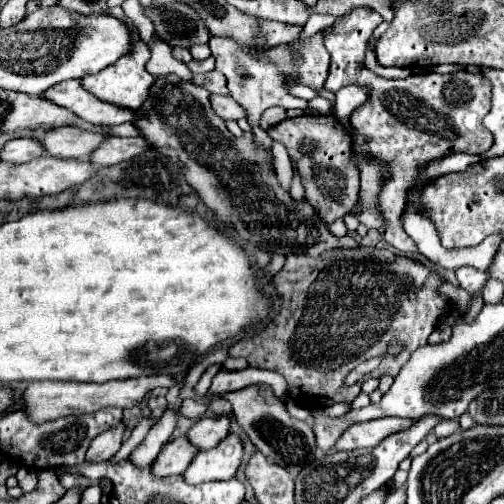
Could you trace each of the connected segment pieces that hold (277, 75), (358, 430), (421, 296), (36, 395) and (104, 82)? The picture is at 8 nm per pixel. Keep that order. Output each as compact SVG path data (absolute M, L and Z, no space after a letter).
M210 36L208 40L208 46L212 50L212 56L216 58L216 70L222 72L228 80L228 90L230 90L230 96L246 110L246 118L248 122L252 124L252 134L256 136L256 142L262 144L264 148L270 150L270 144L272 144L272 138L268 136L266 130L258 128L258 118L262 116L262 112L270 106L282 106L282 108L300 108L300 110L310 110L312 116L318 116L320 112L318 110L312 110L308 106L306 100L302 98L296 98L292 96L286 86L284 86L284 76L282 72L278 70L278 64L270 58L264 58L264 54L270 50L270 48L250 48L250 44L240 44L238 40L230 38L230 36Z
M382 418L382 420L370 420L366 424L354 424L354 428L348 428L342 434L342 440L338 442L338 450L358 450L358 448L374 448L384 438L402 432L410 428L414 420L410 418Z
M358 244L356 248L326 250L322 256L288 254L284 268L274 276L274 284L282 296L280 314L262 330L262 334L250 334L244 340L236 342L230 348L230 356L242 356L254 368L280 372L288 382L290 398L296 402L304 402L302 398L310 398L312 402L316 398L324 398L330 402L352 402L360 392L360 382L354 386L344 384L344 378L350 374L350 370L354 370L368 358L378 358L390 340L398 340L404 344L400 356L390 362L382 362L388 372L374 372L374 376L392 374L410 358L416 348L428 342L428 336L434 332L446 308L450 306L450 300L438 292L444 282L446 280L442 276L438 276L424 264L406 256L396 256L386 248L368 248Z
M140 376L140 378L130 378L130 380L110 380L104 384L78 384L78 382L32 382L28 390L24 392L26 400L26 412L30 420L36 422L46 422L46 420L56 420L62 416L70 414L86 414L86 412L96 412L98 408L106 406L118 406L118 408L134 408L138 406L146 394L158 386L172 388L176 386L174 376Z
M136 40L132 56L122 56L122 60L110 64L102 72L82 78L82 84L88 92L92 92L96 98L100 98L104 102L112 102L112 104L122 106L122 108L138 110L146 102L146 98L150 94L150 86L154 84L154 78L150 78L150 74L144 70L144 64L148 62L148 58L150 58L148 44L144 44L142 40Z

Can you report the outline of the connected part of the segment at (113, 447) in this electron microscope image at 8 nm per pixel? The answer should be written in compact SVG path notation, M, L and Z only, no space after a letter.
M124 424L110 428L110 432L106 432L104 436L98 436L90 444L90 448L86 452L86 460L88 462L104 462L104 460L112 458L122 444L122 434L124 434Z

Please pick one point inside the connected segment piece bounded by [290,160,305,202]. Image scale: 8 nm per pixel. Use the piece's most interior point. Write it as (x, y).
(296, 189)

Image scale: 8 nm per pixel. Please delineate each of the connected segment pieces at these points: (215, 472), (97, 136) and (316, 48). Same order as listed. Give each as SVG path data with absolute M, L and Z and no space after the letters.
M230 434L216 448L202 450L192 460L184 476L190 484L200 484L210 480L230 480L238 472L242 456L244 456L242 438L238 434Z
M76 126L52 128L40 136L42 146L50 156L86 160L108 136L98 130L82 130Z
M314 34L306 42L302 42L300 46L302 46L304 62L300 68L296 68L296 72L300 74L300 80L306 86L315 90L320 89L324 86L328 62L330 62L330 56L322 44L322 34Z

